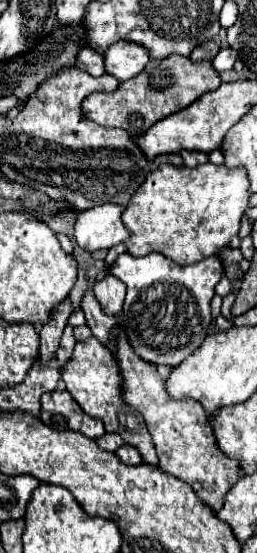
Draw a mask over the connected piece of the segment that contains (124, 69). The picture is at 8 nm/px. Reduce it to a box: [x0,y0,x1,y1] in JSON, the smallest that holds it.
[104,42,146,82]

